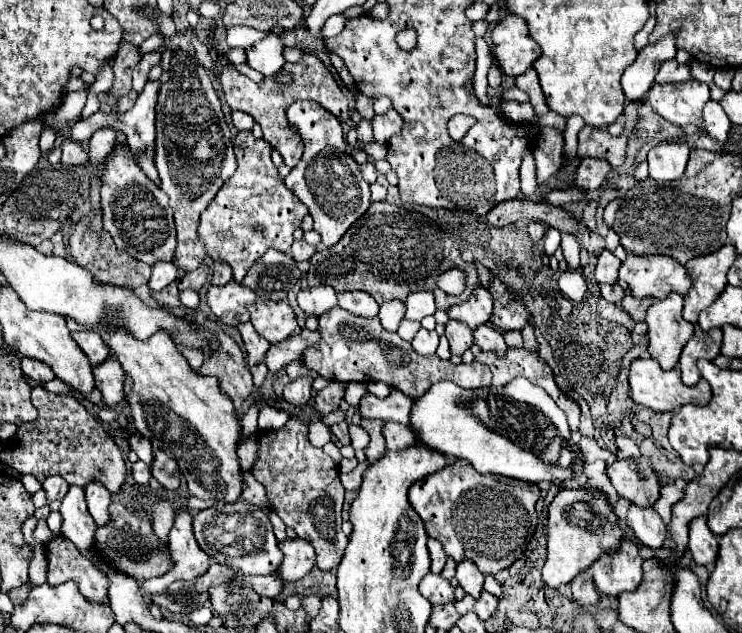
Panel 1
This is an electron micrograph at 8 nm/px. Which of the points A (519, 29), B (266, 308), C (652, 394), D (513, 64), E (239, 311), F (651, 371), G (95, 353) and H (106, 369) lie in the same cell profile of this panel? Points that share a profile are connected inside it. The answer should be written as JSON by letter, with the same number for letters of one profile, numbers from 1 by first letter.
{"A":1,"B":2,"C":3,"D":1,"E":4,"F":3,"G":5,"H":6}

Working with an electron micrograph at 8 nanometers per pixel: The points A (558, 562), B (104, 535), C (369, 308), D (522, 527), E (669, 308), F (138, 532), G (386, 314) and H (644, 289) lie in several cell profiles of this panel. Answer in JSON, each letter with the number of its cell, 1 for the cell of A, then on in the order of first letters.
{"A":1,"B":2,"C":3,"D":4,"E":5,"F":2,"G":6,"H":7}

